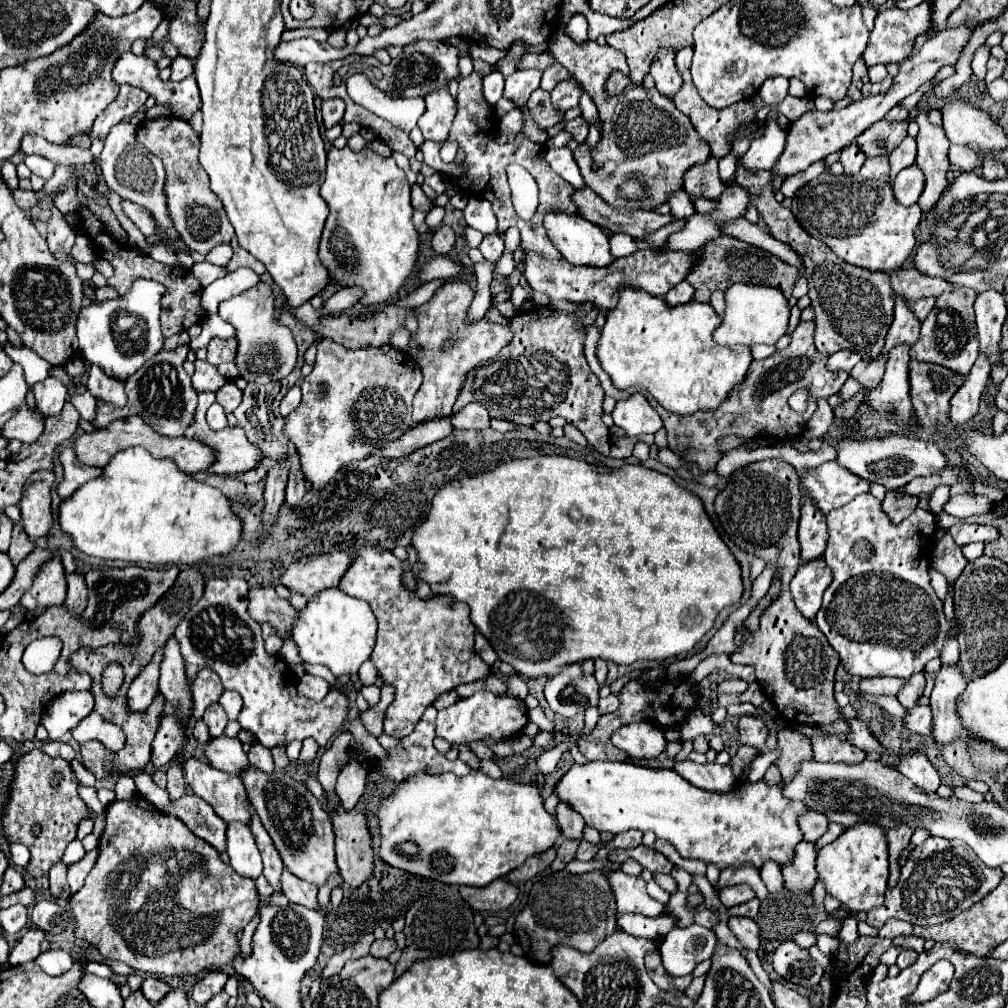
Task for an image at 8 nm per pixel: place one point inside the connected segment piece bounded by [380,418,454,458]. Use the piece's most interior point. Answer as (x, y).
(423, 434)

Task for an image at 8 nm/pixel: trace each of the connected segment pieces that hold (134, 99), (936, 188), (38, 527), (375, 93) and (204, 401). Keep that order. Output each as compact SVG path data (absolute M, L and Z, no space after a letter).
M120 86L120 94L116 98L114 104L110 104L108 110L104 110L96 120L94 126L88 132L90 140L98 140L98 138L106 138L110 128L116 126L118 122L122 122L124 118L130 118L134 112L138 112L142 108L142 104L146 102L148 94L140 88L132 88L132 86Z
M932 90L922 94L918 104L916 104L916 112L918 112L916 122L920 126L918 136L916 136L916 142L918 142L916 164L926 176L924 192L918 200L918 206L922 208L922 212L932 208L932 204L936 204L936 200L940 198L944 184L948 184L946 172L950 168L950 164L948 164L948 138L944 136L944 130L940 126L934 126L928 120L928 114L932 110L930 108L932 94L934 94Z
M40 470L32 474L32 480L22 492L20 500L20 510L22 510L22 522L24 522L24 532L32 538L38 540L46 536L54 524L52 518L52 484L54 484L54 474L48 470Z
M362 72L352 74L346 80L346 88L356 104L364 106L366 110L374 112L376 116L388 120L390 124L406 132L416 128L416 122L424 112L424 98L388 96L388 92L376 88Z
M213 392L198 394L198 404L196 406L196 414L194 414L194 420L192 420L192 424L188 426L188 430L186 430L184 436L196 438L196 440L200 440L200 442L204 442L204 444L208 444L210 448L216 450L216 456L218 456L218 458L216 458L216 464L212 464L212 468L210 468L208 472L214 472L214 474L238 474L238 472L248 472L248 470L252 470L254 466L258 466L258 464L262 462L262 458L264 458L264 456L262 456L262 450L246 438L246 434L244 434L242 428L224 428L224 430L218 430L218 432L216 432L216 430L212 430L212 428L206 424L206 411L215 401L216 396Z

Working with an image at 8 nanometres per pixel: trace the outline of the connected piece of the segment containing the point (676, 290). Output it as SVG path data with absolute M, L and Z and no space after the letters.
M680 282L678 286L674 286L666 296L664 296L664 302L668 306L680 306L680 304L686 304L690 302L694 296L694 288L688 284L688 282Z

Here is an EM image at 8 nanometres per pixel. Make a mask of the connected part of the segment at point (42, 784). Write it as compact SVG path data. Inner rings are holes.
M34 748L22 754L14 766L14 776L8 792L6 808L2 810L2 826L8 842L20 842L30 848L30 862L26 872L34 878L48 876L48 870L62 858L68 842L76 838L78 822L90 816L86 804L78 798L78 780L64 758L52 758L42 750ZM60 774L60 782L54 786L52 776ZM32 826L40 826L40 834L32 834Z

